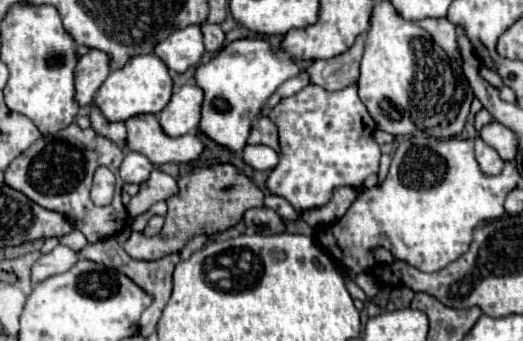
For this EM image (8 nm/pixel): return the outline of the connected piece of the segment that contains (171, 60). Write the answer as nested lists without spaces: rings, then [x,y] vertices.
[[[200,25],[174,31],[168,39],[156,45],[154,53],[176,73],[184,73],[192,65],[198,65],[204,55],[204,35]]]

